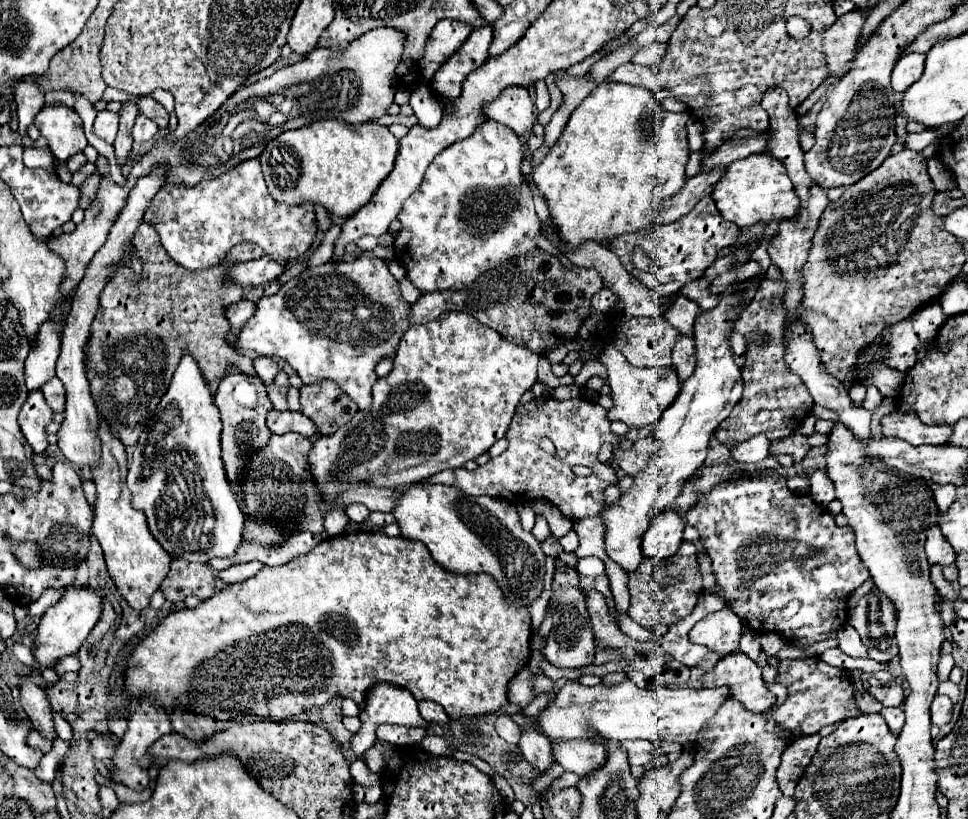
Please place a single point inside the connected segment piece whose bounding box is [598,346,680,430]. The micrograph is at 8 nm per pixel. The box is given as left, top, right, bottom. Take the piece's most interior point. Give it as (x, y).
(640, 395)

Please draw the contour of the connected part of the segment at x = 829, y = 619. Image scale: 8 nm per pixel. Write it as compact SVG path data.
M762 472L718 484L708 498L688 510L688 522L700 532L702 544L712 558L718 596L756 634L776 632L784 640L802 646L836 638L836 632L848 618L848 596L870 578L856 552L852 528L838 528L834 516L824 506L812 502L810 496L792 494L786 480L776 478L776 474Z

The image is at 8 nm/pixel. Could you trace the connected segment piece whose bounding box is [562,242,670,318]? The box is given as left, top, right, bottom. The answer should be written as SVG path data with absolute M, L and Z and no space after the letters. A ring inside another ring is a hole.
M586 242L586 244L584 244L580 250L576 250L576 252L570 252L570 250L562 250L562 252L564 252L576 266L594 268L594 270L600 274L604 286L610 288L612 292L616 292L618 300L624 304L624 310L622 310L622 312L624 312L626 318L634 318L634 316L664 316L664 314L668 312L670 302L668 302L668 306L664 306L664 296L656 294L656 290L650 290L648 286L644 286L642 282L638 282L638 280L622 266L620 258L618 258L616 254L612 254L610 248L598 246L596 242Z

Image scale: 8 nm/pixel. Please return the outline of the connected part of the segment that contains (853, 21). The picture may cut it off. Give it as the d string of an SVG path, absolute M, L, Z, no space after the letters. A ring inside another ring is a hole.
M856 8L840 16L836 24L832 24L824 32L824 52L826 52L830 74L854 58L854 50L856 50L862 24L864 24L864 16Z

